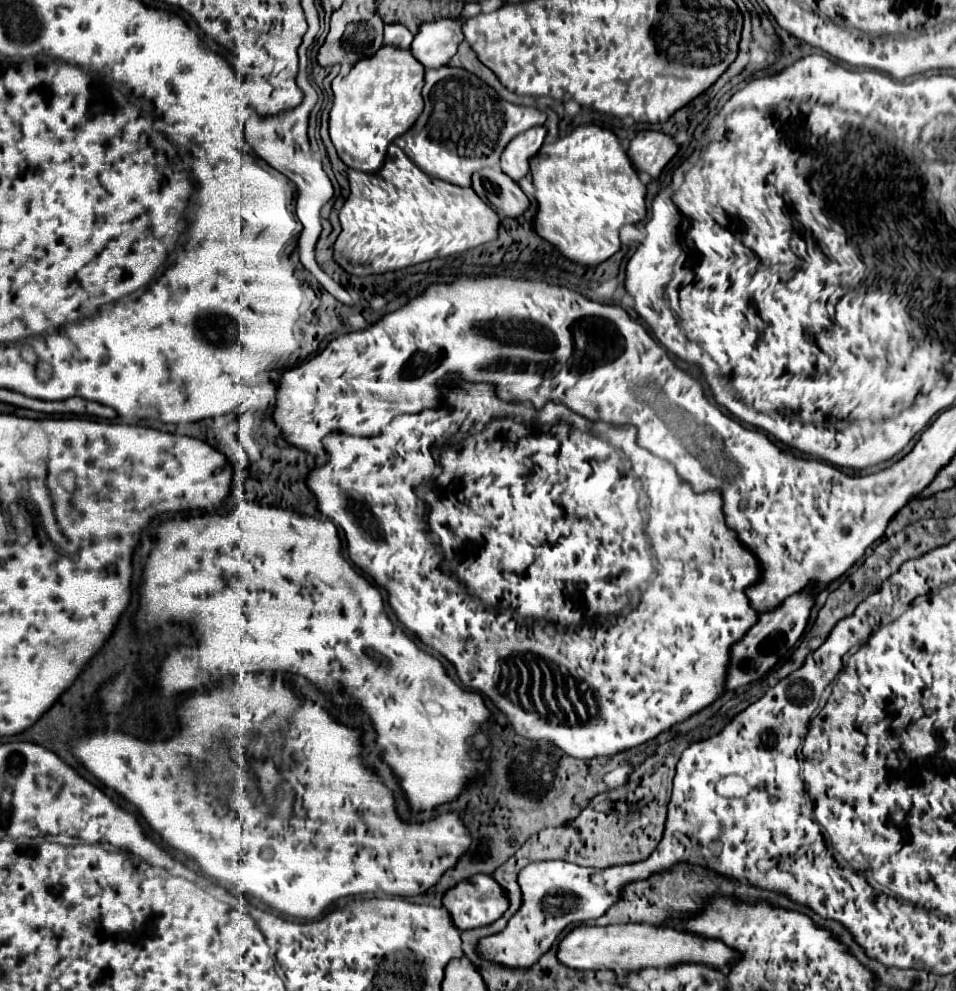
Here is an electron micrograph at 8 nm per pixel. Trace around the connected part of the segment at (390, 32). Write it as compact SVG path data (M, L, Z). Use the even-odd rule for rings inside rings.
M388 24L384 28L384 44L408 50L410 44L412 44L412 40L414 40L412 32L406 26L402 26L402 24Z

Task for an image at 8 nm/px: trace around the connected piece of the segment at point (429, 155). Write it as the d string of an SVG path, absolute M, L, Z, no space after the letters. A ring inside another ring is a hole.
M442 66L438 70L426 70L422 96L426 102L424 112L416 124L394 142L420 170L458 186L470 186L474 172L498 166L510 140L546 122L544 112L506 102L486 82L464 68Z

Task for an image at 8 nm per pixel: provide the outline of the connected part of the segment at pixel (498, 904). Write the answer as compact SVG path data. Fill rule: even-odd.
M476 874L476 876L470 876L470 878L458 882L454 888L450 888L442 896L442 906L450 912L450 918L454 920L458 930L468 930L468 928L488 926L490 922L498 920L506 912L508 900L504 896L504 890L494 882L492 876Z

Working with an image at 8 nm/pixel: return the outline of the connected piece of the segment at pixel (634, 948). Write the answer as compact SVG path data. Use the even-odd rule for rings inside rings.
M620 924L620 926L576 926L558 944L558 962L572 970L642 970L656 966L674 966L680 962L706 962L722 972L740 954L722 944L720 940L706 940L682 930L666 926L644 926L644 924Z

